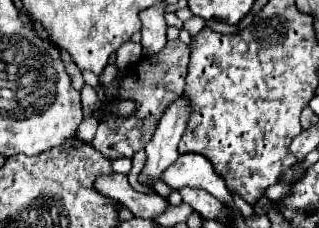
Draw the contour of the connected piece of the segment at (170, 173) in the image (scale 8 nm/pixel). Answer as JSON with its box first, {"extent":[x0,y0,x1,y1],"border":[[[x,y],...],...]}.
{"extent":[163,153,235,207],"border":[[[193,153],[181,155],[163,173],[163,181],[175,191],[181,187],[205,189],[225,205],[235,207],[231,201],[229,189],[225,187],[225,181],[217,175],[217,171],[213,171],[213,163],[209,163],[209,159],[203,159],[203,155],[193,155]]]}

